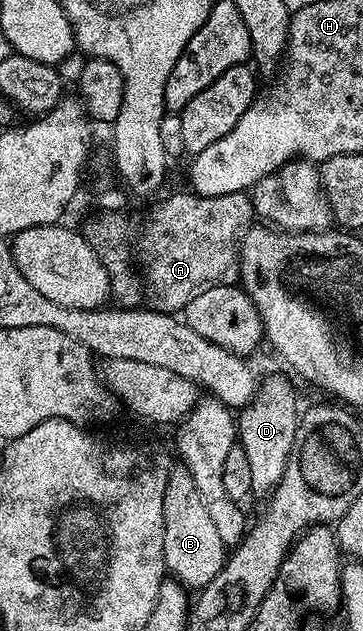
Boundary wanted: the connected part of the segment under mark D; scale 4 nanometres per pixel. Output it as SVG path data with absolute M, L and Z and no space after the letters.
M273 373L260 382L253 402L246 405L237 415L238 444L247 454L251 470L252 494L266 498L277 488L286 470L297 434L299 408L292 383L285 377Z

